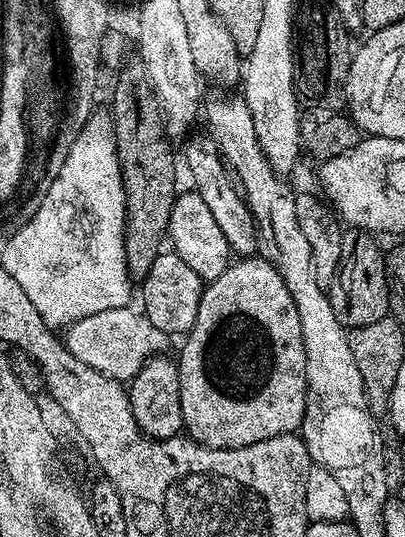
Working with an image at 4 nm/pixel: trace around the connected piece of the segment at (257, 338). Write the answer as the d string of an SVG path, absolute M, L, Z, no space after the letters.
M254 254L237 258L230 263L219 278L208 281L201 289L199 298L199 314L195 314L195 322L189 332L184 333L185 345L181 348L181 356L176 357L179 370L179 402L183 410L183 428L190 440L208 448L242 448L255 442L263 442L267 438L282 436L288 432L296 433L303 422L305 403L307 402L307 350L303 346L303 326L299 326L299 310L295 310L295 298L291 298L291 290L283 282L279 270L272 259L260 260L260 255Z

